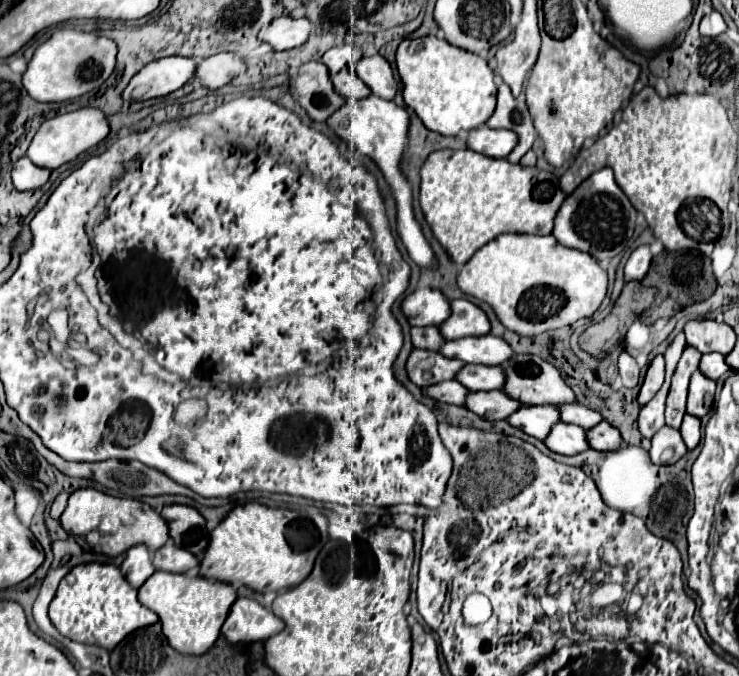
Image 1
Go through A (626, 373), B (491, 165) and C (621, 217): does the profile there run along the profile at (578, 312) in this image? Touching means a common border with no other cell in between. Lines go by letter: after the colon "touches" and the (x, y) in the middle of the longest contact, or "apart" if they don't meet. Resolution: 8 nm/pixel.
A: apart
B: touches (499, 235)
C: touches (574, 248)

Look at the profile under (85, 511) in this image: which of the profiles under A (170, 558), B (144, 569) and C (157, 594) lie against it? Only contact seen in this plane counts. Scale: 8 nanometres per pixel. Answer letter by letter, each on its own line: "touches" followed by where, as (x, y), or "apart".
A: touches (160, 547)
B: touches (138, 544)
C: apart

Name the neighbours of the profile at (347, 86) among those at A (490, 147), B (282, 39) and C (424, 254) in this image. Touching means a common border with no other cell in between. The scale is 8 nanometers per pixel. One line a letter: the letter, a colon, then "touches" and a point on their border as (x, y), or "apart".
A: apart
B: apart
C: touches (358, 97)

